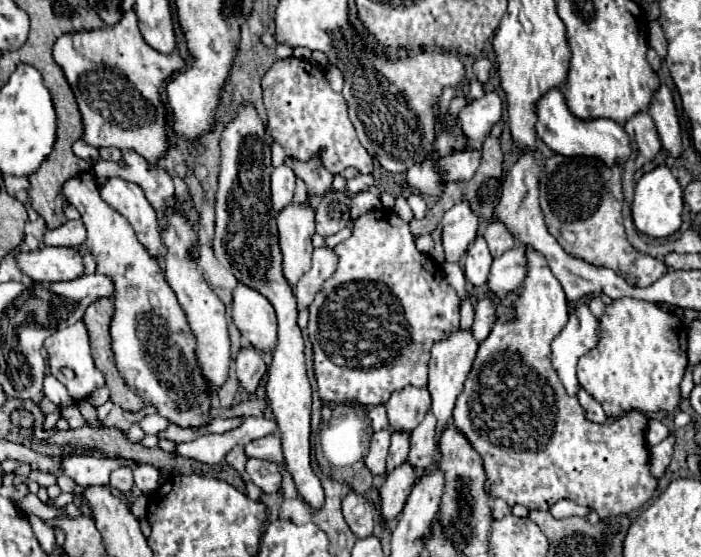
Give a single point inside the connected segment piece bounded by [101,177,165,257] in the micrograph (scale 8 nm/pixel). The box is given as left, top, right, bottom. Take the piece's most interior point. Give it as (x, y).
(126, 197)

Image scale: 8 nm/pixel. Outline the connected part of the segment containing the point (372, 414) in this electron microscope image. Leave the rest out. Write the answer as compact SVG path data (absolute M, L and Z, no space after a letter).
M375 405L367 411L369 419L371 419L371 427L373 431L381 431L381 429L389 429L389 421L387 421L387 411L385 405Z

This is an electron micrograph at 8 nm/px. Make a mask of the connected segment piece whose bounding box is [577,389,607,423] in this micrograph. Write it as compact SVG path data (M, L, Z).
M581 389L581 391L577 393L577 397L579 397L579 401L581 401L581 405L583 405L585 413L587 413L587 419L597 421L597 423L605 423L605 421L607 421L607 415L603 413L603 407L601 407L585 389Z

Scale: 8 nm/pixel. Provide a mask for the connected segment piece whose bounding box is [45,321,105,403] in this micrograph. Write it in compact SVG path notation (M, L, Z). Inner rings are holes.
M77 321L77 323L71 325L71 327L65 327L65 329L55 331L51 337L45 339L45 349L47 349L47 355L49 355L51 375L67 387L67 391L69 391L69 395L73 397L75 403L87 399L95 389L99 389L99 387L105 385L103 373L101 373L101 371L95 367L95 363L93 363L91 349L89 349L89 335L87 335L87 329L85 329L85 323L83 323L83 321ZM61 367L73 369L73 371L75 371L75 377L73 377L73 379L67 379L67 377L61 373Z

